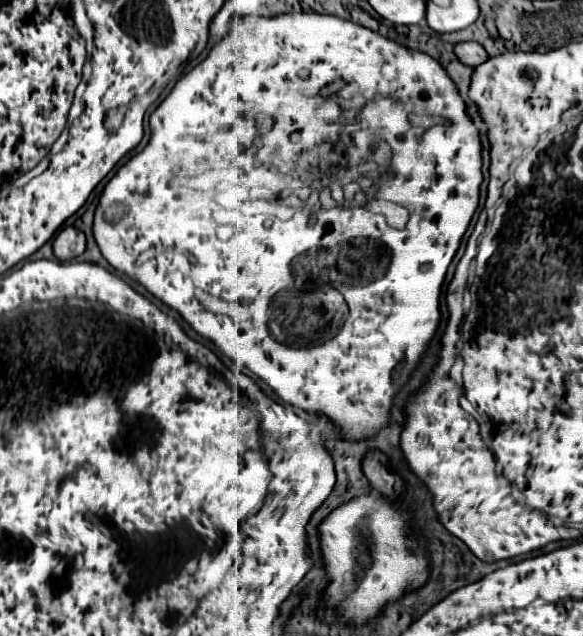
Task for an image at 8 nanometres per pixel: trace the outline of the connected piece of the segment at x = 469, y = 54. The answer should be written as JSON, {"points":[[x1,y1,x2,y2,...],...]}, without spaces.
{"points":[[475,41,457,43,455,45,455,53,461,59,461,63,465,63,469,67,477,67,477,65,481,65,481,63,485,63,489,59,487,51,479,43,475,43]]}

